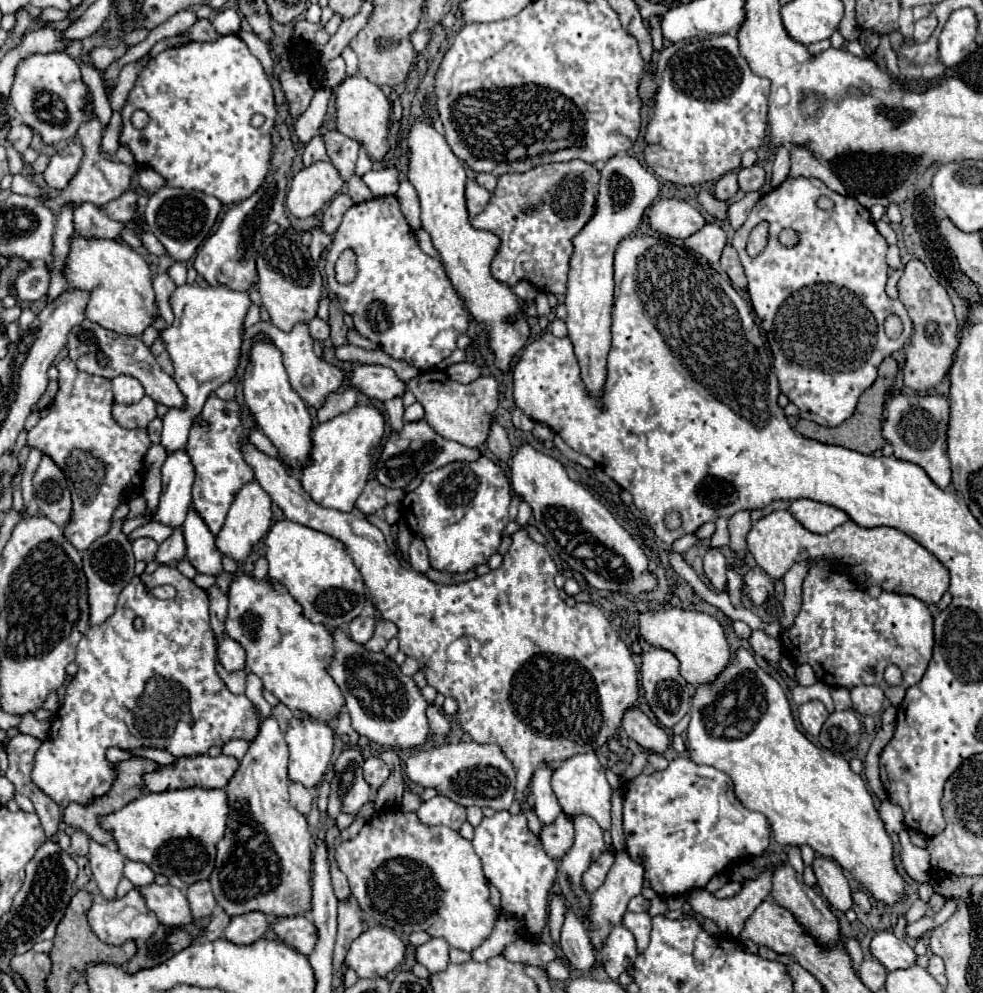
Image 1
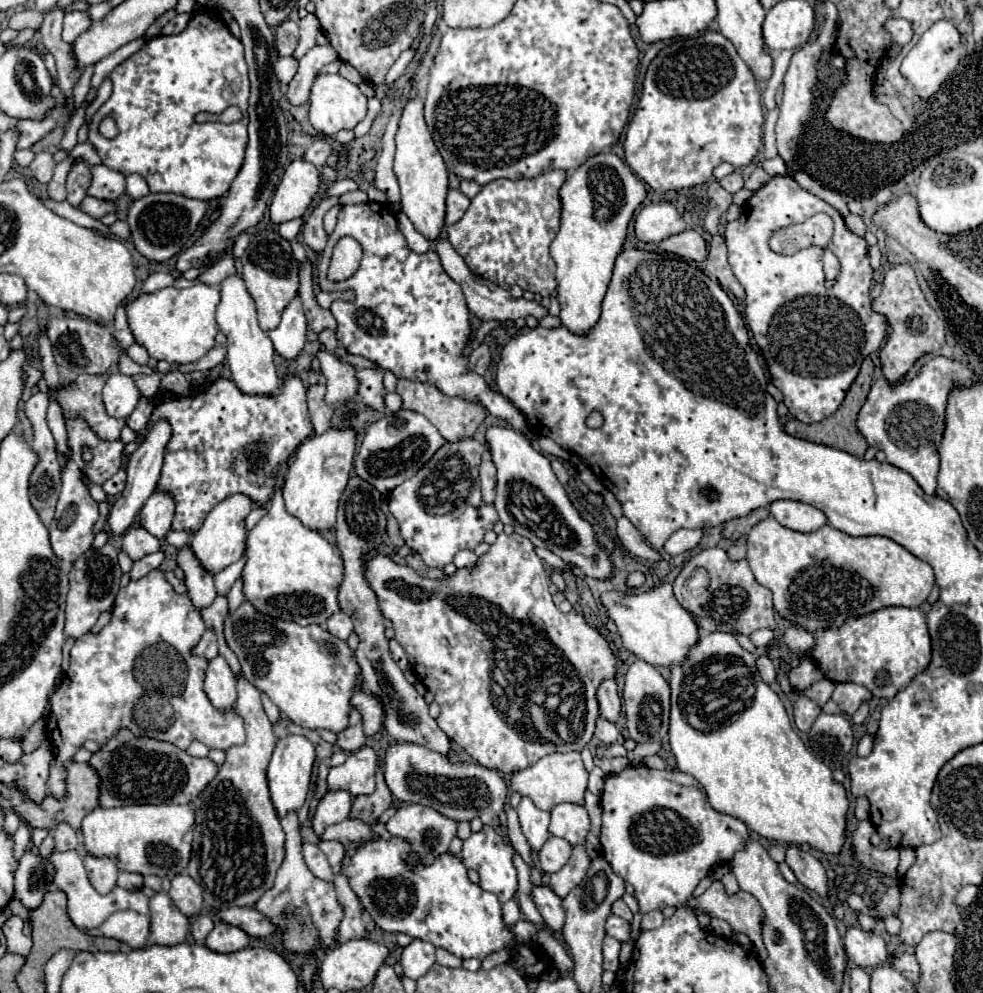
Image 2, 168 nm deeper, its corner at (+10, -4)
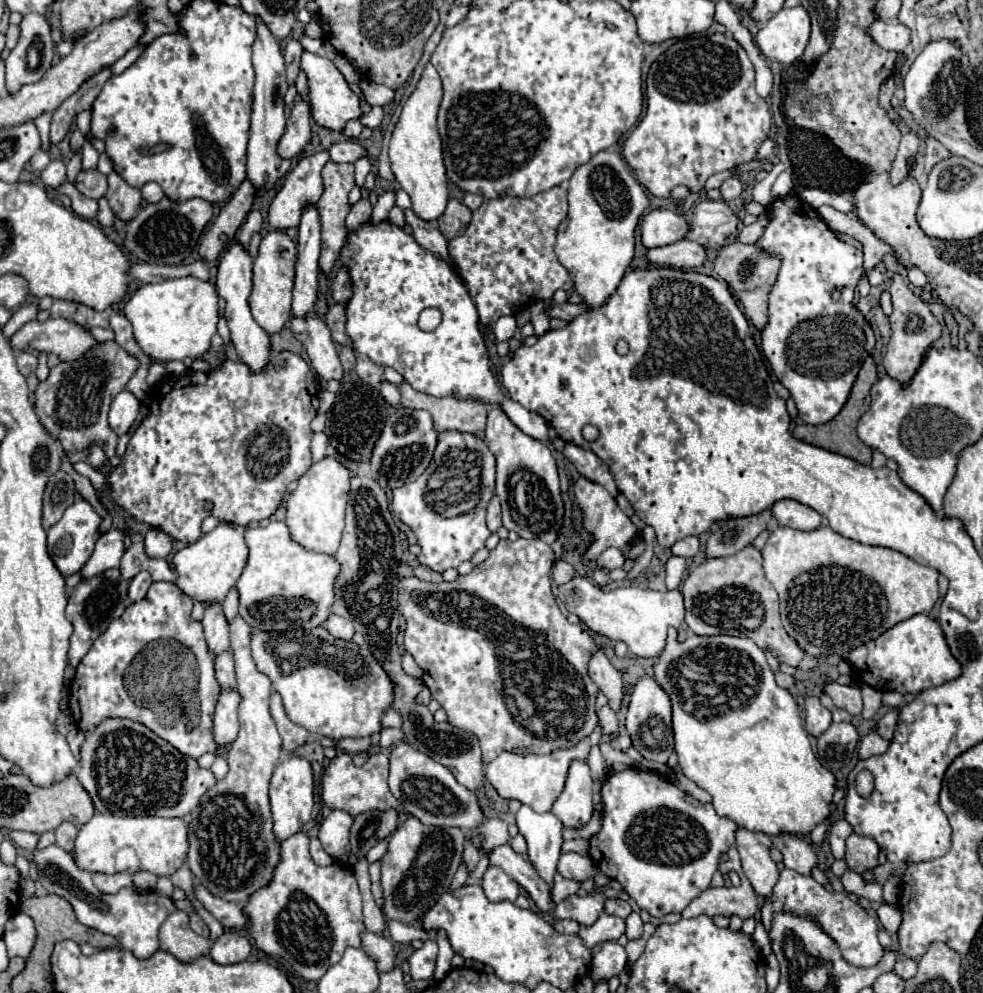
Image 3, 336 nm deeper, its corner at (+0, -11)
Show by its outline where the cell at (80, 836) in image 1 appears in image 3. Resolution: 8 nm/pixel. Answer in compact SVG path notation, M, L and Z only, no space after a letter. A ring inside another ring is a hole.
M62 822L56 828L56 844L70 854L74 854L74 836L78 836L78 828L72 822Z

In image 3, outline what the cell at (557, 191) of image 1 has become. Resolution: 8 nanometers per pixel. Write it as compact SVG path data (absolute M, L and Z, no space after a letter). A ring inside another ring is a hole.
M554 186L532 198L504 196L484 200L474 212L466 232L450 240L450 256L476 302L484 326L512 314L514 304L526 306L536 300L552 300L556 290L572 290L568 270L554 254L558 224L562 224L566 214L568 202L564 186Z

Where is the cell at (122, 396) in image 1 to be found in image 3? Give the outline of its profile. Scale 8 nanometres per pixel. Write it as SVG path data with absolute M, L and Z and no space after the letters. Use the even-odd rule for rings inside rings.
M122 390L120 394L116 394L116 398L112 400L112 406L110 406L110 416L108 416L112 430L118 436L128 432L138 416L138 410L140 410L140 402L130 390Z

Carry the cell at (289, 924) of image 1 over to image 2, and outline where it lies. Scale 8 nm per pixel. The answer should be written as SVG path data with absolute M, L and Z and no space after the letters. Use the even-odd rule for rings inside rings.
M226 907L226 909L216 909L214 913L222 921L244 929L252 937L266 937L276 931L276 927L268 921L268 917L258 913L254 907Z

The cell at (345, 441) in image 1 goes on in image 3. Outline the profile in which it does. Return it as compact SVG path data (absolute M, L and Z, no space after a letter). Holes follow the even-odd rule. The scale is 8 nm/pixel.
M324 456L320 462L312 464L308 472L298 480L296 490L288 500L286 524L292 538L308 550L322 554L336 554L342 528L344 528L344 508L350 490L350 470L332 456Z

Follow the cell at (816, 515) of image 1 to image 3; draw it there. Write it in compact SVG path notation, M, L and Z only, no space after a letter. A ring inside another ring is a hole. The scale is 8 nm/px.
M780 500L772 506L772 514L778 520L780 526L788 526L794 530L814 530L820 528L824 518L812 510L810 506L804 506L796 500Z

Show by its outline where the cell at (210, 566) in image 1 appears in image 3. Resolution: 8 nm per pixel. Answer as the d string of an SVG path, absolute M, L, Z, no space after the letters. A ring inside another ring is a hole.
M220 602L204 604L202 626L204 626L204 636L206 636L206 642L208 642L208 650L212 654L220 654L220 652L230 648L228 622L222 616L222 604Z

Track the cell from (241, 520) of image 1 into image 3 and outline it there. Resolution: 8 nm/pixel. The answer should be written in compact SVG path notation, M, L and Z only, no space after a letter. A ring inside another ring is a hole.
M220 522L212 532L204 534L198 542L174 554L174 570L178 574L176 586L184 590L186 596L200 602L222 602L232 586L236 586L242 568L246 568L248 548L244 542L244 528L232 522Z

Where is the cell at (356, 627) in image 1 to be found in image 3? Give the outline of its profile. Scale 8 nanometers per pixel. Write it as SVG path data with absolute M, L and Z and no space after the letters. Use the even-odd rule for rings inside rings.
M336 614L328 616L328 620L324 622L324 628L334 638L340 638L340 640L352 640L352 636L354 636L354 626L350 624L350 620L346 620L342 616L336 616Z

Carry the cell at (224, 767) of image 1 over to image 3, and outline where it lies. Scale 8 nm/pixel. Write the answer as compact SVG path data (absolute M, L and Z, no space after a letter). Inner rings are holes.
M126 718L104 720L94 732L86 734L80 750L78 780L102 814L164 818L188 816L216 784L208 768L200 768L194 758L180 754L146 726Z

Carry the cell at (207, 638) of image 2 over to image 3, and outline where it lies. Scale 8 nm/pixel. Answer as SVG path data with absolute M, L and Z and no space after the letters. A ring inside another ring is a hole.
M222 652L216 656L216 680L222 688L236 688L236 676L234 676L234 660L230 652Z

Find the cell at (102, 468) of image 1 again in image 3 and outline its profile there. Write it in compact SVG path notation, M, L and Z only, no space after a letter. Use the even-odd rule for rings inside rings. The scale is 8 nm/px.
M78 496L74 500L74 504L70 504L70 508L66 508L64 516L60 518L60 522L56 522L48 530L48 552L50 552L56 568L64 576L80 572L82 566L88 562L88 558L94 552L94 544L100 538L100 532L98 532L100 522L102 522L102 516L82 496Z

